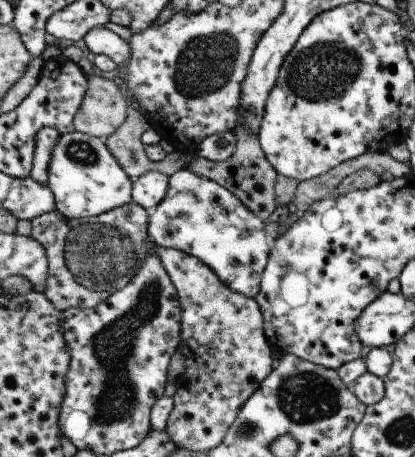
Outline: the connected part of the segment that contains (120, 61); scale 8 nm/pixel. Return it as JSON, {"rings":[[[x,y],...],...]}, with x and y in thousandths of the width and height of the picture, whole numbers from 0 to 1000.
{"rings":[[[231,59],[214,66],[193,94],[214,123],[248,118],[277,136],[284,151],[296,151],[301,136],[311,136],[318,120],[313,94],[258,61]]]}

